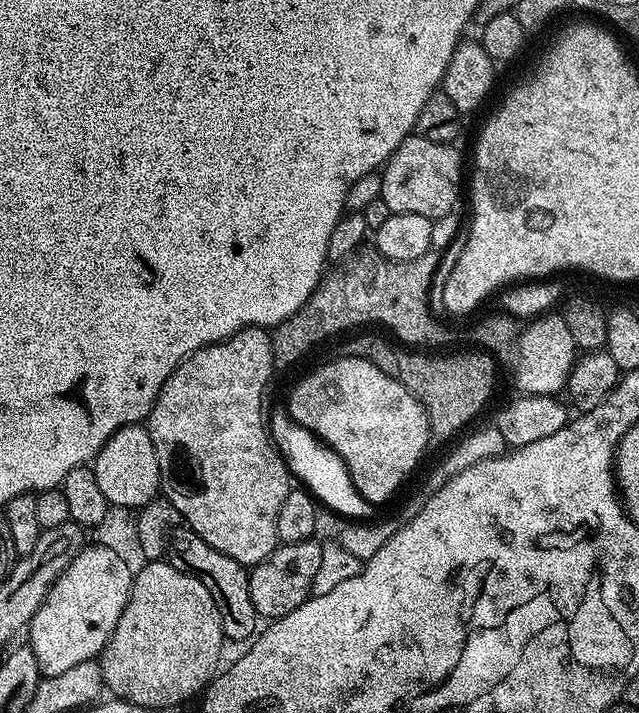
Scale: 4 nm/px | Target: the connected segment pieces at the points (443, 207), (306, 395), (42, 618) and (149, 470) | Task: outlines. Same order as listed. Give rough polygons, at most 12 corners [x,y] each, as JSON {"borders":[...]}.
{"borders":[[[410,135],[380,199],[434,221],[460,200],[460,152]],[[341,354],[286,407],[380,506],[430,445],[399,378]],[[92,542],[26,629],[45,677],[99,657],[133,575]],[[143,423],[116,431],[91,469],[109,505],[139,510],[161,491]]]}

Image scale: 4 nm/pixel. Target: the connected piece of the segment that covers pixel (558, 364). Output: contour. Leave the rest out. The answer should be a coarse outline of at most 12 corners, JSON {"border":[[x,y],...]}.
{"border":[[563,315],[523,325],[516,384],[563,393],[578,349]]}

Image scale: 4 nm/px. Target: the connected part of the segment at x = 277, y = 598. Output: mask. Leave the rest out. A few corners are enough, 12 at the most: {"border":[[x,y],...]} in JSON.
{"border":[[280,544],[248,573],[257,617],[271,622],[313,595],[324,552]]}

